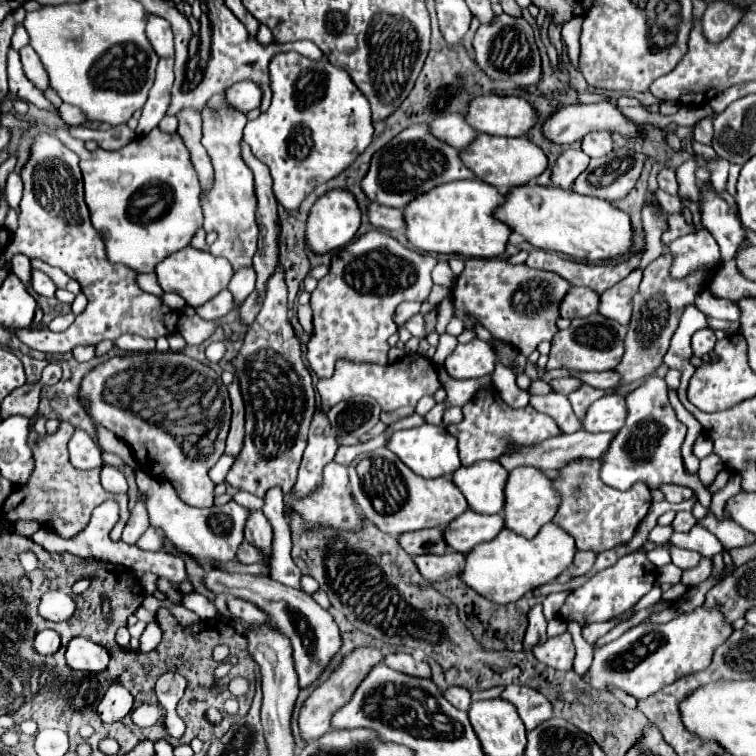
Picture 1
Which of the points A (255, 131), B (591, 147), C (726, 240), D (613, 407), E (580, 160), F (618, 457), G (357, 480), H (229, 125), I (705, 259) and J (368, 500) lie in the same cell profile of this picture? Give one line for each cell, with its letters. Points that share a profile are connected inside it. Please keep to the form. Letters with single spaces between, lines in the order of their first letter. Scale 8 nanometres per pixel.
A
B
C
D
E
F
G J
H
I

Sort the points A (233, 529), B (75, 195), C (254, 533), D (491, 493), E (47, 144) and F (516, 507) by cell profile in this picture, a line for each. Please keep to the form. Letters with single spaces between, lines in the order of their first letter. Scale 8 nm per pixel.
A
B E
C
D
F

